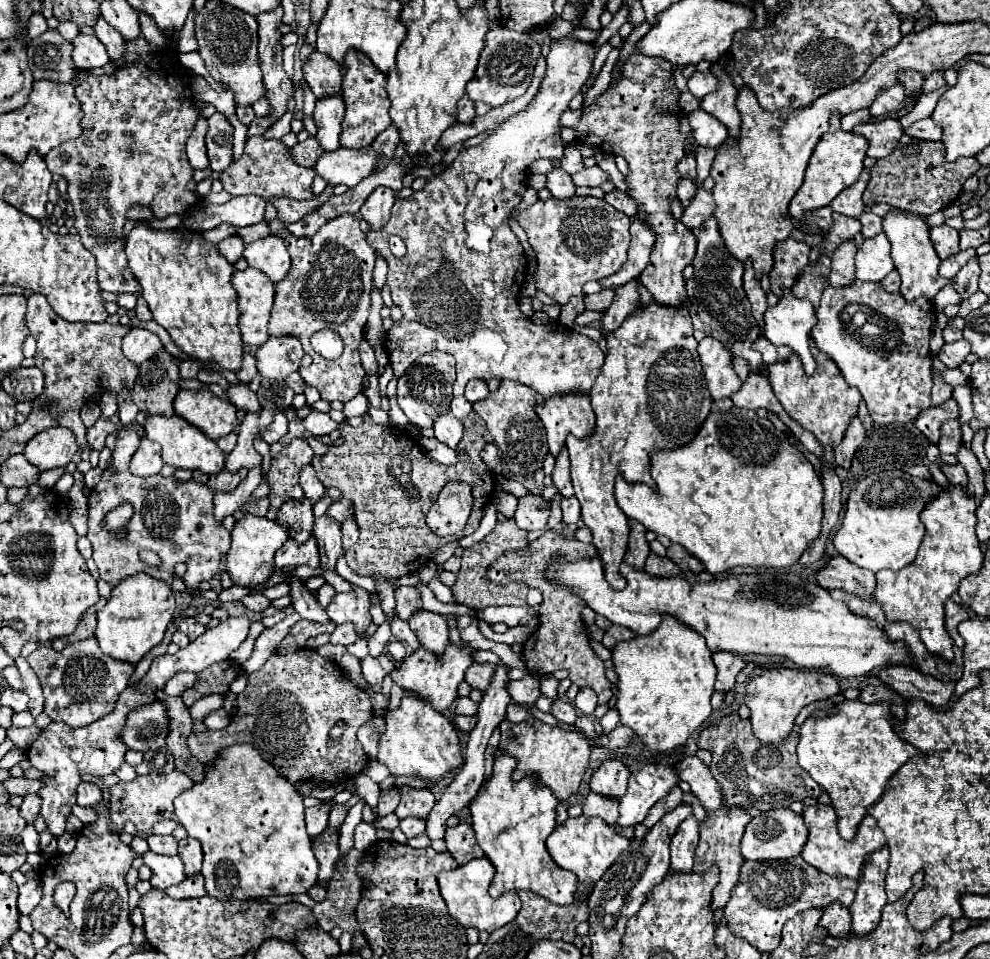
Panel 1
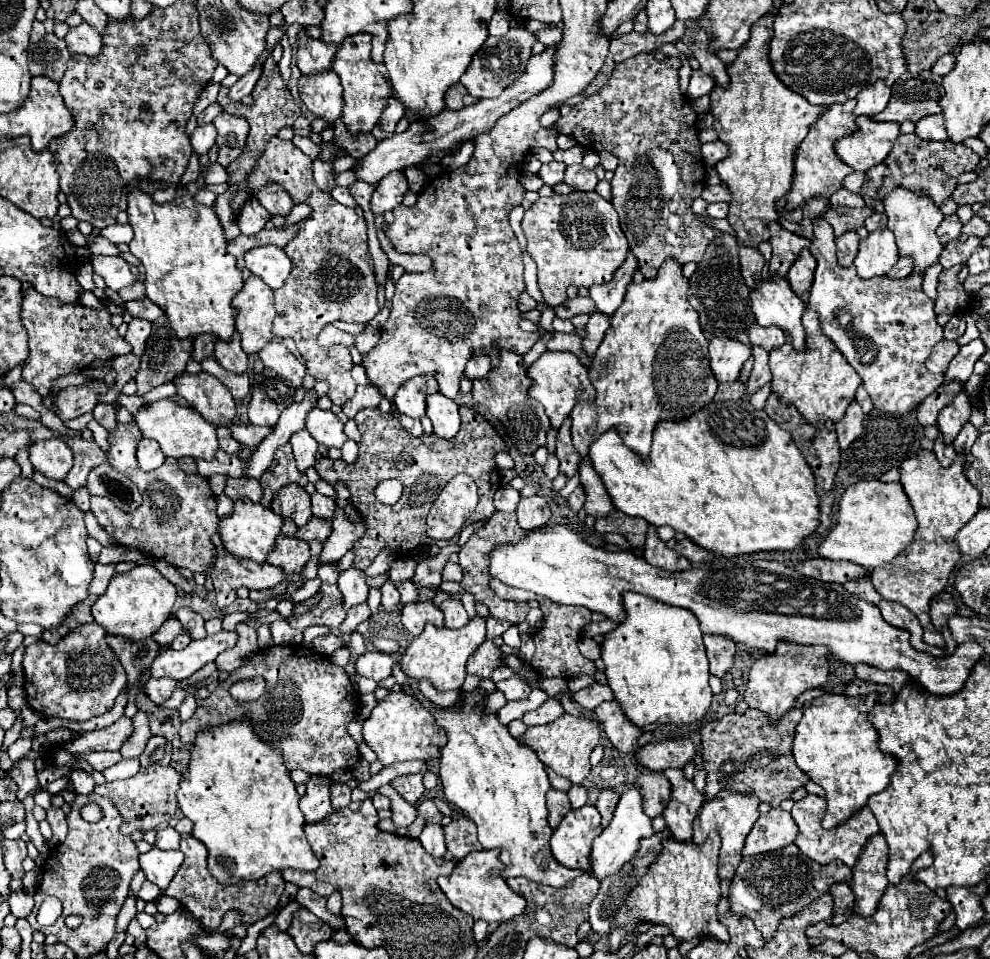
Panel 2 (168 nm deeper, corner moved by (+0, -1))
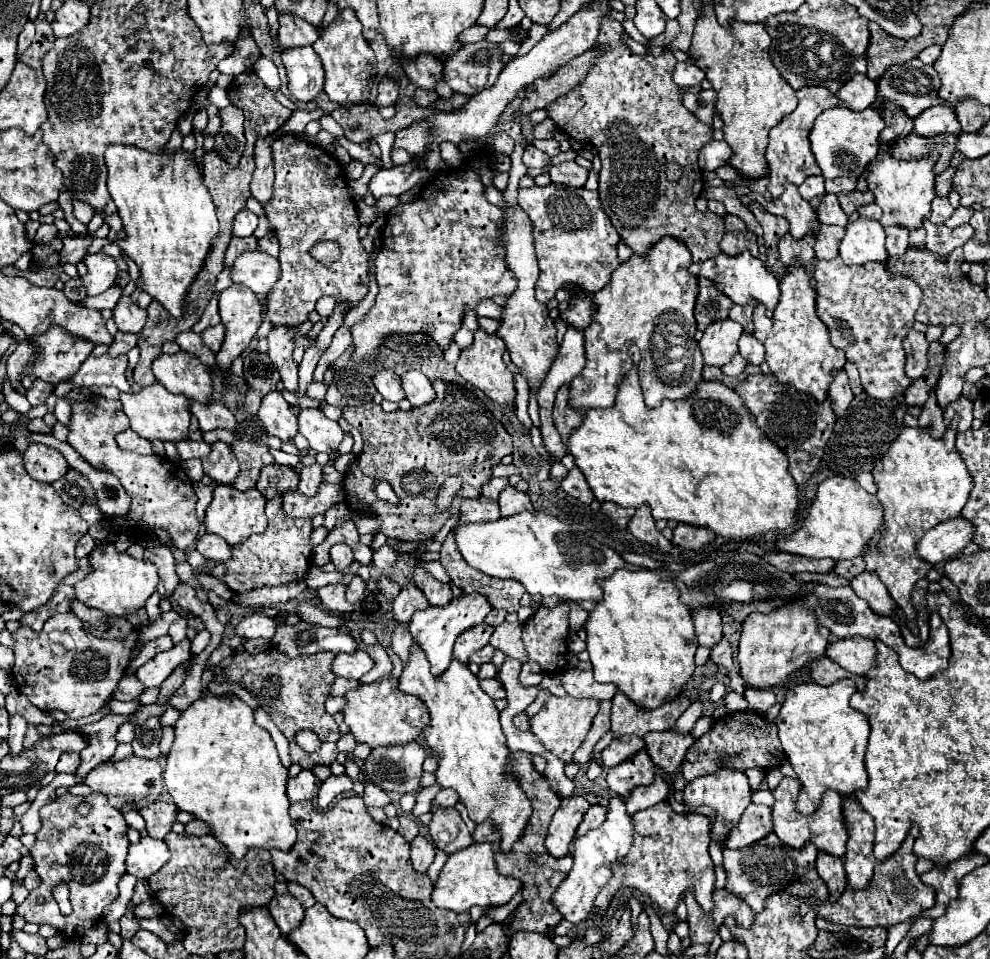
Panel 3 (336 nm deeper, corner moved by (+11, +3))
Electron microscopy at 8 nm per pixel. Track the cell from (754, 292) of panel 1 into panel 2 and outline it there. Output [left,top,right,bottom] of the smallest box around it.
[738,246,764,288]

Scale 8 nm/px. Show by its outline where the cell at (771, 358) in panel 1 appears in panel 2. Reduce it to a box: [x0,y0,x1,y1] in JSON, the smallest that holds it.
[748,324,786,350]

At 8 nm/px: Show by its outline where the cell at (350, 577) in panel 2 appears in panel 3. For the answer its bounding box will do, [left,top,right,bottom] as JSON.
[331,544,353,572]

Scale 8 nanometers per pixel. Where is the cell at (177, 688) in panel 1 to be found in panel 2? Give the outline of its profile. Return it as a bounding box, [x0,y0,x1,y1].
[144,678,176,704]

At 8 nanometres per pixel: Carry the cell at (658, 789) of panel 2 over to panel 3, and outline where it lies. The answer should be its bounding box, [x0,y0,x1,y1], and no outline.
[607,750,655,800]

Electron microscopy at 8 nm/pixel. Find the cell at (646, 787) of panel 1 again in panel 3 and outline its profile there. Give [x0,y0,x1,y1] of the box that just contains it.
[553,796,635,924]

